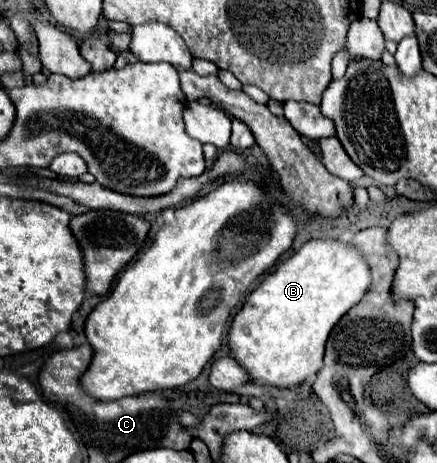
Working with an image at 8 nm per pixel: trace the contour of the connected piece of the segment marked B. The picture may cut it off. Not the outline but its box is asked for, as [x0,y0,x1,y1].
[228,239,372,389]

